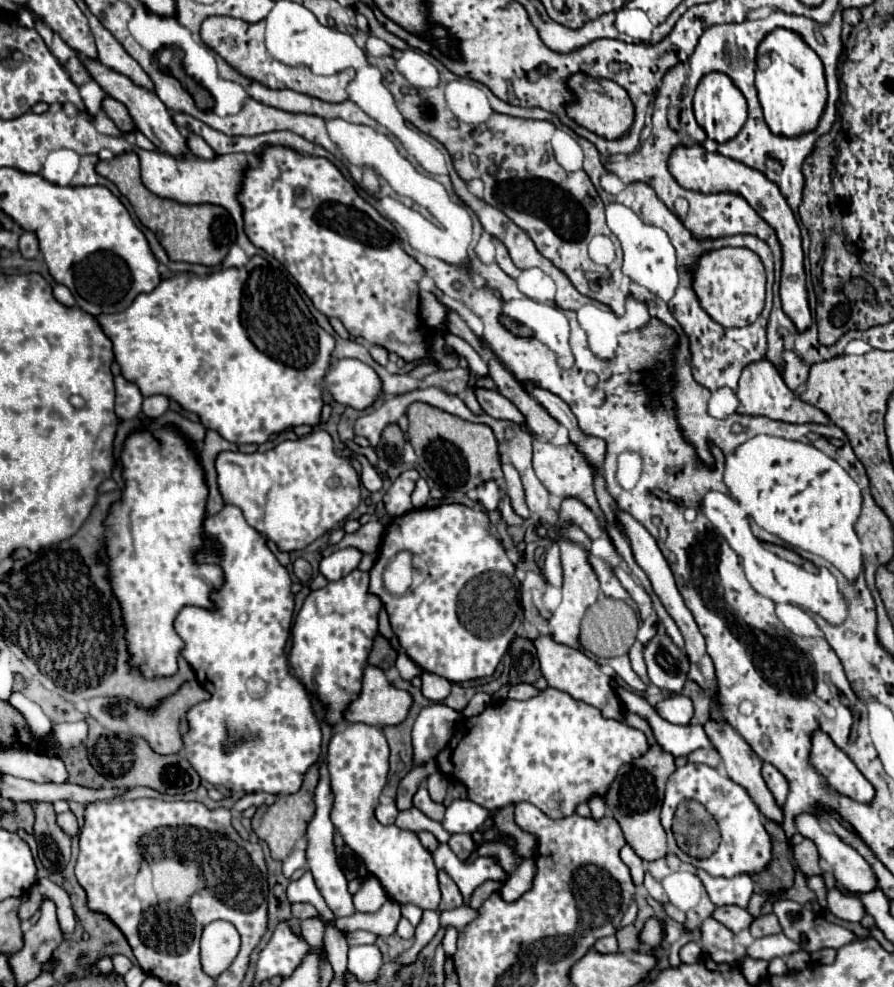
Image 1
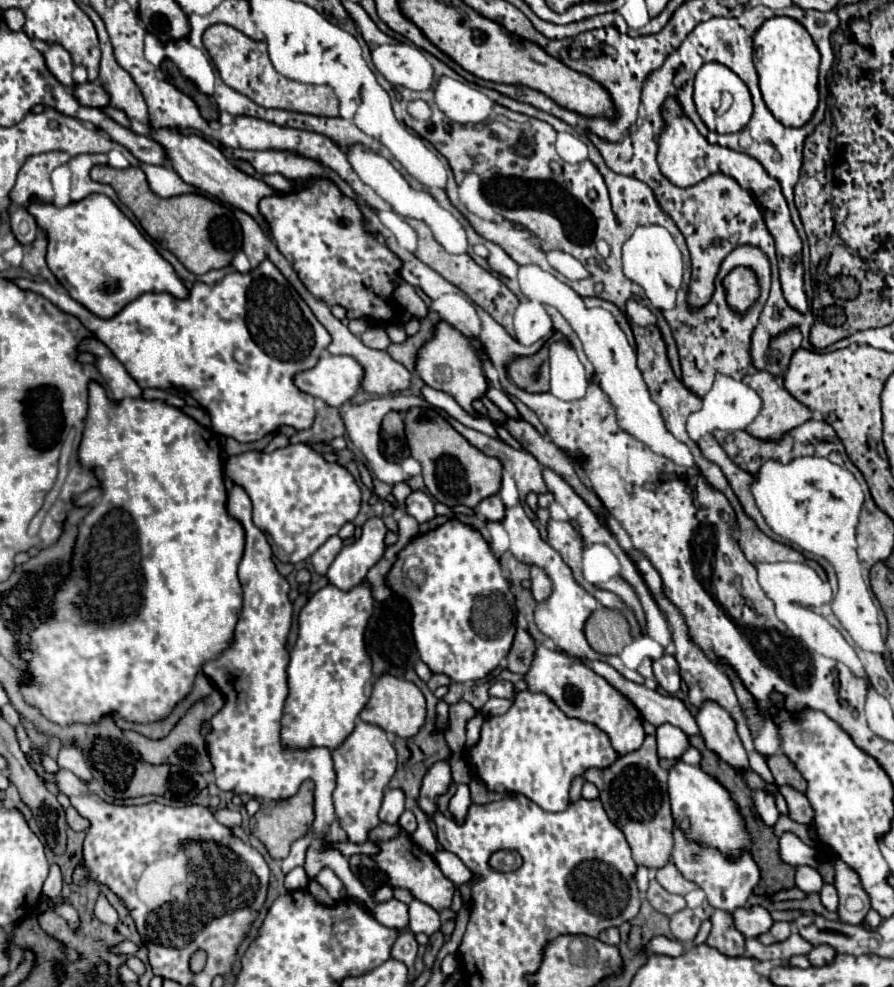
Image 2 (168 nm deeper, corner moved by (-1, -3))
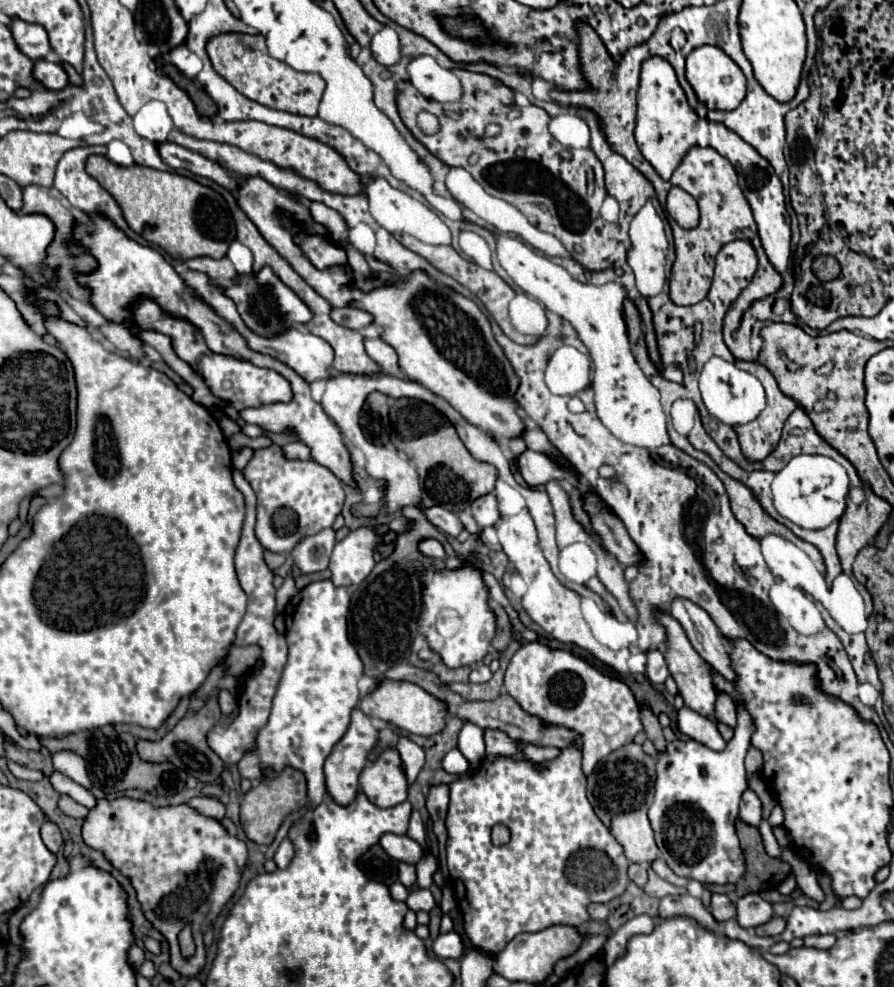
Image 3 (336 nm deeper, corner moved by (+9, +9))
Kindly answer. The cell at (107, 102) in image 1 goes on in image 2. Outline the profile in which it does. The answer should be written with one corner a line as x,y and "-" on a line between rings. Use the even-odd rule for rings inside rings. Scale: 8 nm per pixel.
86,82
86,84
76,84
74,86
74,98
82,104
82,106
90,106
90,108
104,108
108,106
108,94
102,86

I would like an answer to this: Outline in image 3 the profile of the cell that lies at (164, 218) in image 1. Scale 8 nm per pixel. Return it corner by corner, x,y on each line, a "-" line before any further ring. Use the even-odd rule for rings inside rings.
90,156
86,172
116,198
124,210
124,218
132,230
142,234
150,244
158,244
176,260
196,256
222,258
236,238
232,214
224,198
208,186
202,186
174,172
156,172
144,166
118,166
106,156

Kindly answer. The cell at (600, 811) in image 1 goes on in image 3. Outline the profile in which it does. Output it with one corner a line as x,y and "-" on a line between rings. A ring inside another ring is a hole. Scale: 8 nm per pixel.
540,642
522,644
508,664
504,686
528,714
572,728
584,736
584,776
608,752
632,742
642,730
640,708
630,688
620,680
600,674
594,666
566,650
554,650

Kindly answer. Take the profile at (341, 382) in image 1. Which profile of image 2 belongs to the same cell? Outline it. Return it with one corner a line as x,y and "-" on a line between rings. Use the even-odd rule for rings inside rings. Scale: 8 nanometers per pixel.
322,352
318,364
294,376
294,384
314,396
324,400
328,406
342,406
360,388
362,366
350,356
334,356

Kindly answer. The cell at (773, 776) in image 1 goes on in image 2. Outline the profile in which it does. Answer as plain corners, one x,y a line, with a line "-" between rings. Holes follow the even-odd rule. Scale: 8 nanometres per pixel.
756,790
756,792
752,794
752,800
754,800
754,808
756,808
758,816
762,818
762,822
764,822
766,826
774,826
776,820
778,820
778,816
780,816
780,812
778,812
778,808
776,808
776,804
774,804
774,796
768,794
768,792

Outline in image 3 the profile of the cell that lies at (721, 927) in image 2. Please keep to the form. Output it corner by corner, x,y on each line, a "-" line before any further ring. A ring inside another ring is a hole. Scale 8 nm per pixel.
712,894
710,912
712,912
712,916
718,922
726,922
726,920
730,920
730,918
736,916
736,908
734,908
732,900
728,896
724,896
724,894

